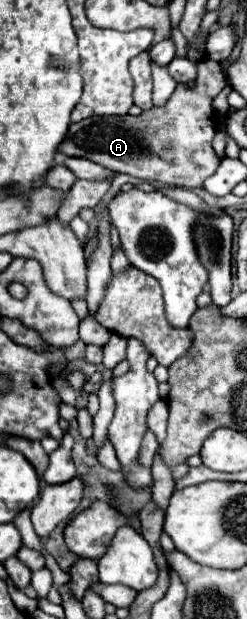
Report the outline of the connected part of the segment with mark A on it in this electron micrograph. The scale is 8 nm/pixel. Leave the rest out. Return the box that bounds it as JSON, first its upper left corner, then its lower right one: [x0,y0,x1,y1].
[57,58,227,188]

